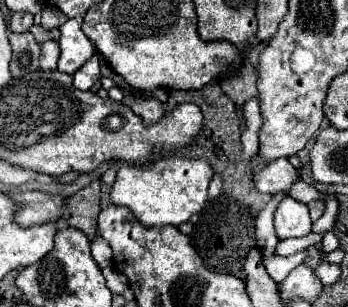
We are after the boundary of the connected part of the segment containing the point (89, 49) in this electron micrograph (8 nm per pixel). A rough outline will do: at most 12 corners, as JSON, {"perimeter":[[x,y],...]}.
{"perimeter":[[82,17],[60,27],[58,69],[76,73],[94,55]]}

